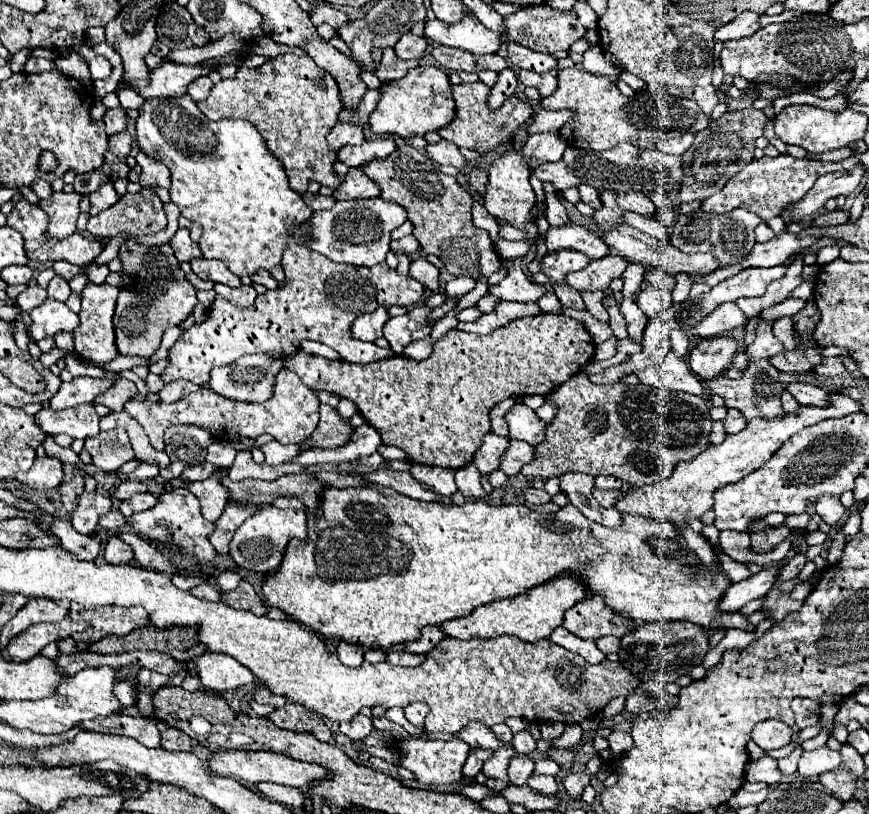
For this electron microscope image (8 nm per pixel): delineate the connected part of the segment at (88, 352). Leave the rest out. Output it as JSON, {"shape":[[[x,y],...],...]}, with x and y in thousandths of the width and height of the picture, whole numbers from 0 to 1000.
{"shape":[[[100,348],[93,362],[93,372],[96,380],[91,385],[93,399],[86,407],[86,431],[98,439],[105,441],[109,446],[125,446],[128,441],[132,441],[135,426],[132,426],[132,407],[130,407],[130,385],[132,385],[132,372],[135,372],[135,353],[123,350],[123,348]]]}

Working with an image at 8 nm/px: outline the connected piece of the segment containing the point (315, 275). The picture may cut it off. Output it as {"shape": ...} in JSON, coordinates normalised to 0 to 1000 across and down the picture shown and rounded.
{"shape":[[[353,301],[328,303],[323,326],[328,330],[326,353],[296,362],[293,375],[287,380],[270,377],[250,362],[245,375],[238,380],[238,392],[211,407],[194,429],[194,448],[185,458],[185,466],[190,471],[215,466],[229,475],[236,475],[243,466],[241,458],[245,451],[266,448],[270,441],[284,434],[307,434],[323,441],[326,436],[344,431],[344,424],[351,416],[379,424],[392,436],[395,443],[402,446],[429,446],[443,441],[452,436],[449,428],[437,428],[404,413],[406,392],[418,385],[427,385],[438,375],[482,375],[489,357],[482,345],[459,338],[443,323],[432,328],[383,323]]]}

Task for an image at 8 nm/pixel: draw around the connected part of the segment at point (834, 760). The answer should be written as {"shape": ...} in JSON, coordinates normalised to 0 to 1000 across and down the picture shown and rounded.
{"shape":[[[945,918],[938,923],[924,923],[924,928],[919,932],[919,950],[926,955],[933,955],[933,952],[945,952],[949,947],[956,947],[965,940],[968,940],[965,923]]]}

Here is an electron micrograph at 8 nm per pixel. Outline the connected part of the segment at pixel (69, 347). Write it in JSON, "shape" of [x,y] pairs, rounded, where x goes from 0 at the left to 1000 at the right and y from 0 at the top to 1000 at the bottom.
{"shape":[[[68,408],[62,413],[64,426],[75,431],[75,434],[85,430],[85,414],[84,409]]]}

